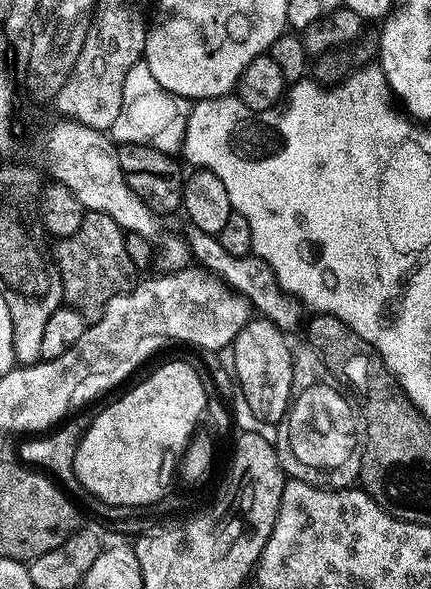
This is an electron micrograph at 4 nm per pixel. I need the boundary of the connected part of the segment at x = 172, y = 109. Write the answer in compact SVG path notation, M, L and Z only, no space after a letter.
M139 61L131 65L123 81L121 108L119 117L115 117L115 125L111 129L111 138L117 145L122 143L147 145L151 149L159 149L163 153L176 156L185 145L185 130L190 106L190 100L163 89L163 85L155 81L146 63Z

